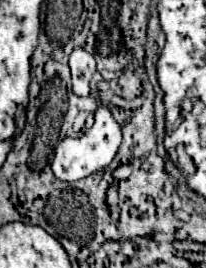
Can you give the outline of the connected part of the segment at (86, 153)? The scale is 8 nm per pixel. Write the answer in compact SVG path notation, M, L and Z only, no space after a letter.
M97 108L95 112L95 124L89 132L85 132L78 138L66 137L57 144L53 158L51 158L51 170L57 180L61 182L75 182L81 178L87 178L105 167L115 158L117 148L121 144L121 128L113 120L111 112L107 108Z

